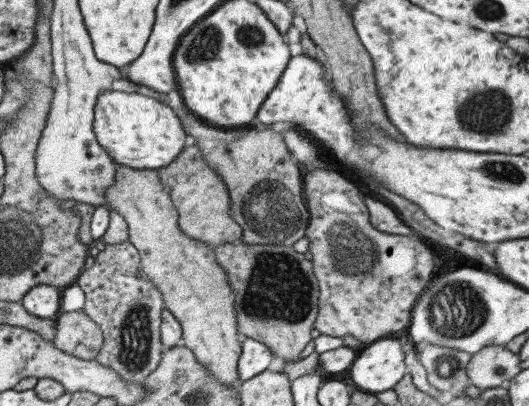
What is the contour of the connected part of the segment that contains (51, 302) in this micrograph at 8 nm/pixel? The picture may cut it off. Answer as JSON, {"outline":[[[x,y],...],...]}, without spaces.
{"outline":[[[38,284],[24,294],[25,310],[38,319],[50,319],[60,311],[60,293],[57,287]]]}

